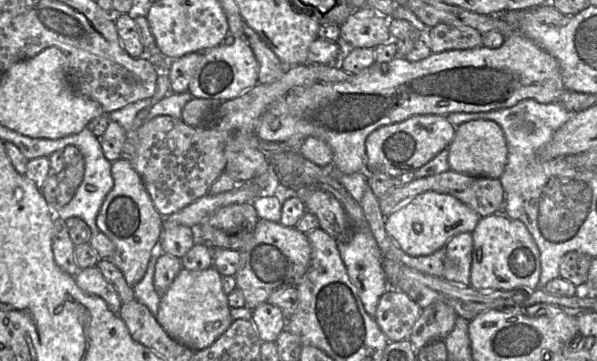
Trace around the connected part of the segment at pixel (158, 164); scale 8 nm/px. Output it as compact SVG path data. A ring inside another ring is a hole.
M161 115L146 121L135 132L136 156L131 165L141 177L145 188L162 217L168 217L209 193L226 166L227 132L208 127L191 127L181 119Z

